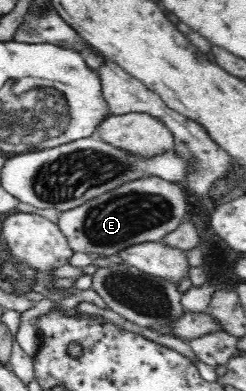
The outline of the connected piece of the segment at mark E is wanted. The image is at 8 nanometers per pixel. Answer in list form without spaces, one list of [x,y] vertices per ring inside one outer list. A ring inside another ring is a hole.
[[[158,177],[137,179],[115,188],[115,191],[99,195],[81,207],[62,212],[57,224],[72,253],[85,253],[92,258],[99,255],[113,257],[127,247],[158,242],[175,231],[185,221],[187,198],[188,193],[174,183]]]

